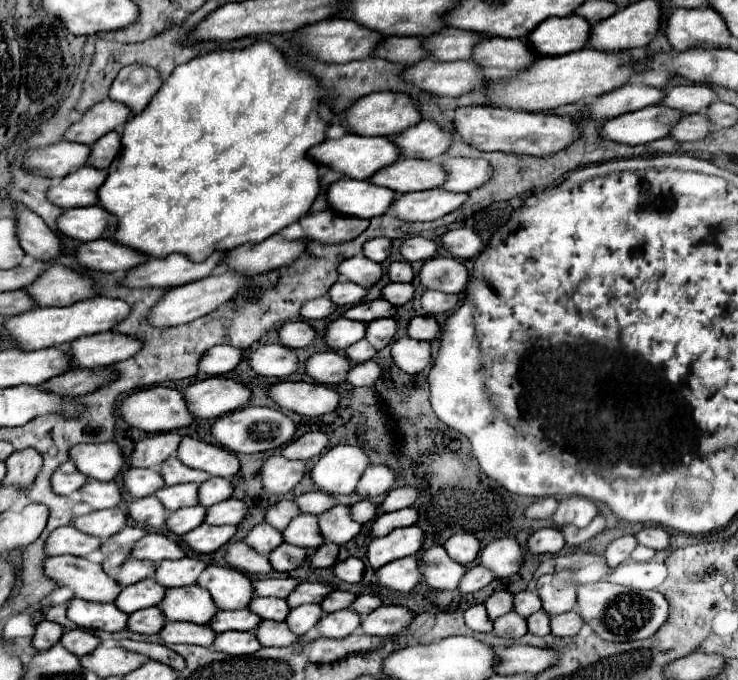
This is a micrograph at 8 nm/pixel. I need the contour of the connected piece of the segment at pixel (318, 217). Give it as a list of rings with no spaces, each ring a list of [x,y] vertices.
[[[332,209],[320,213],[308,213],[300,219],[300,225],[308,239],[324,243],[340,243],[358,237],[366,227],[368,219],[340,215]]]

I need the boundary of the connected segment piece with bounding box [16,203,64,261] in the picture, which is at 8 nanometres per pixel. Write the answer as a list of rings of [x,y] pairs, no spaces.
[[[18,203],[16,221],[18,221],[18,239],[26,255],[40,261],[50,261],[62,255],[64,251],[62,239],[54,231],[50,231],[48,225],[22,203]]]

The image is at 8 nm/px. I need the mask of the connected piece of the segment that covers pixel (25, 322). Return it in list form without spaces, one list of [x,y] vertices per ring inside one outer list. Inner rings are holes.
[[[94,297],[86,301],[78,301],[70,307],[38,307],[30,309],[28,313],[10,317],[6,321],[6,329],[12,333],[16,345],[20,349],[44,349],[44,347],[58,347],[62,343],[72,343],[84,335],[96,335],[102,331],[112,331],[124,317],[128,317],[130,305],[122,299],[110,297]],[[52,339],[52,343],[50,343]]]

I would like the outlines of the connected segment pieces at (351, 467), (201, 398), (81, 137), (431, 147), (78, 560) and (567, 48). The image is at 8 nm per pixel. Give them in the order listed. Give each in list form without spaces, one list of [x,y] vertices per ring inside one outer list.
[[[336,445],[328,449],[310,471],[312,481],[326,493],[354,493],[360,477],[370,465],[370,457],[356,445]]]
[[[208,377],[190,385],[184,399],[196,417],[212,419],[244,407],[252,399],[252,391],[238,379]]]
[[[100,101],[66,131],[66,139],[74,143],[94,145],[102,135],[114,131],[130,119],[130,107],[118,101]]]
[[[424,119],[420,125],[408,129],[408,133],[400,133],[400,137],[392,139],[404,157],[418,157],[418,159],[438,159],[444,155],[452,145],[452,133],[446,131],[436,121]]]
[[[60,555],[60,557],[48,557],[44,563],[44,573],[48,573],[48,577],[52,577],[52,581],[62,581],[66,587],[70,587],[74,591],[76,597],[86,599],[86,601],[100,601],[98,597],[102,595],[104,599],[108,595],[116,595],[122,591],[120,583],[114,581],[112,577],[108,577],[102,567],[98,563],[92,563],[84,557],[74,557],[74,555]]]
[[[568,15],[568,17],[552,17],[544,23],[540,23],[530,35],[528,35],[528,45],[532,45],[532,49],[538,55],[566,55],[572,51],[580,51],[586,47],[588,39],[590,39],[590,23],[580,17],[580,15]]]

